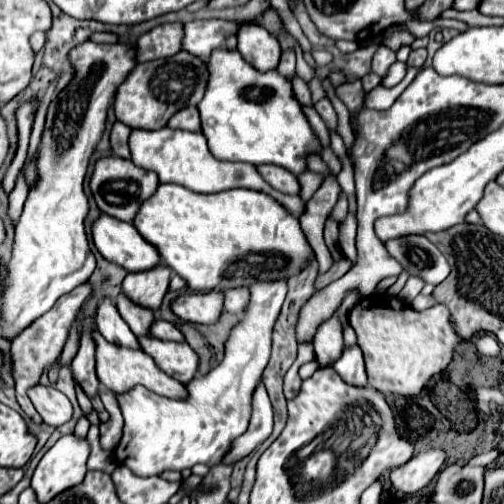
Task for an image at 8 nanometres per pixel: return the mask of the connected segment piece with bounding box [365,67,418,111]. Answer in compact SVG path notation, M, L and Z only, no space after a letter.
M409 68L404 79L392 88L386 88L382 84L379 84L366 95L365 106L380 111L387 110L392 106L398 96L400 96L400 94L409 86L417 73L418 71L416 68Z

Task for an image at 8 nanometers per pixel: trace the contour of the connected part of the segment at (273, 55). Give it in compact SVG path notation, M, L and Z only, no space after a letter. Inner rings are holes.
M244 22L240 24L236 38L238 38L236 50L256 70L268 72L278 66L282 50L280 50L278 40L270 32L266 32L266 28L254 22Z

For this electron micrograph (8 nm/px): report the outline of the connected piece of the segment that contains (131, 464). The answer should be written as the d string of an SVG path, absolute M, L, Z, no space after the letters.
M274 280L274 282L256 282L254 286L250 286L250 306L246 306L246 314L242 314L242 318L240 318L240 322L234 326L234 330L230 332L230 338L228 338L228 342L226 342L226 356L224 356L224 360L220 362L220 366L216 366L214 370L210 370L210 374L206 374L206 376L196 376L194 380L190 380L188 384L186 384L186 390L188 390L188 398L184 398L184 400L172 400L172 398L164 398L164 396L160 396L160 394L154 394L152 390L146 390L144 386L134 386L132 390L128 390L126 394L118 394L116 398L118 398L118 404L120 404L120 410L122 410L122 416L124 416L124 432L122 432L122 440L120 440L120 444L116 446L116 450L114 450L114 456L116 456L116 462L118 464L124 464L124 466L128 466L134 474L138 474L138 476L158 476L160 472L164 472L164 470L184 470L184 468L192 468L194 464L206 464L206 466L218 466L220 462L222 462L222 458L224 458L224 454L228 452L228 448L230 448L230 442L234 440L234 438L238 438L240 434L244 434L246 432L246 428L248 428L248 420L250 420L250 402L252 402L252 394L254 394L254 390L256 390L256 386L260 384L260 378L262 378L262 372L264 372L264 368L266 368L266 364L268 364L268 360L270 360L270 346L272 346L272 328L274 328L274 322L276 322L276 318L278 318L278 314L280 314L280 308L282 308L282 304L284 304L284 298L286 298L286 282L284 280Z

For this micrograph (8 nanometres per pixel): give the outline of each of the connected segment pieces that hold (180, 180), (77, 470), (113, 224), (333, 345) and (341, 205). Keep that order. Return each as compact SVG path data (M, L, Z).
M164 126L162 130L132 130L128 146L130 146L130 160L144 170L156 172L160 182L182 184L192 192L224 192L230 188L248 188L272 196L276 202L297 217L306 210L306 203L299 196L280 194L278 190L270 188L270 184L266 184L258 174L256 166L242 162L222 162L214 158L208 150L206 138L200 132L170 130L168 126Z
M74 434L62 436L38 462L30 488L38 502L50 502L60 492L80 484L86 476L90 446Z
M100 214L94 220L92 240L106 260L126 268L128 272L150 270L162 262L158 250L144 242L130 222L116 220L108 214Z
M346 296L344 302L340 304L340 310L318 328L318 332L314 336L314 352L316 352L316 362L320 368L332 366L342 356L342 328L340 328L338 318L348 314L348 310L352 310L352 306L358 300L360 298Z
M342 194L342 198L338 198L334 210L332 210L332 218L336 218L338 222L342 222L348 214L348 200L346 200L346 194Z

